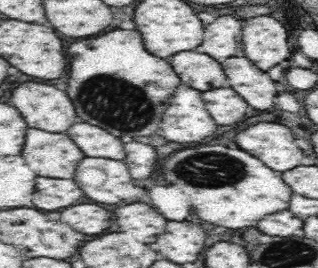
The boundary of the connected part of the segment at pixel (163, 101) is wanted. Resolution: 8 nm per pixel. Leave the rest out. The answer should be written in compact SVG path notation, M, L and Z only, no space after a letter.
M111 30L103 36L75 42L67 50L67 58L69 58L67 94L75 104L77 116L83 122L87 120L93 126L101 126L103 130L109 130L113 136L125 142L131 142L135 136L155 136L161 132L161 120L167 106L171 104L169 100L183 82L169 60L157 58L155 54L149 54L145 50L141 34L137 30Z

